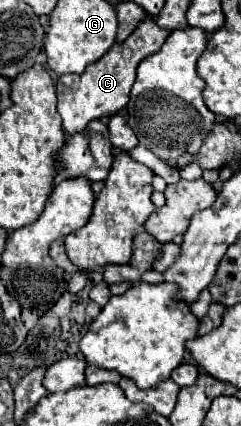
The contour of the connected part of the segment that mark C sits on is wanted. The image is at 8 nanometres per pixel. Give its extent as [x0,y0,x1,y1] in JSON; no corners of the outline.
[55,17,169,135]

